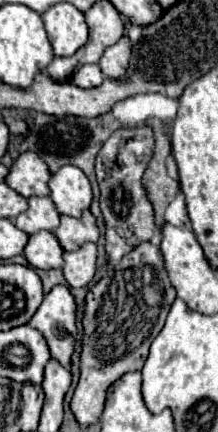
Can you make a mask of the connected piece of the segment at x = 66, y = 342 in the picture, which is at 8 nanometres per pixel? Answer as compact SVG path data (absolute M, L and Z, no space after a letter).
M54 286L28 324L44 334L52 358L70 368L76 342L76 302L68 286Z

